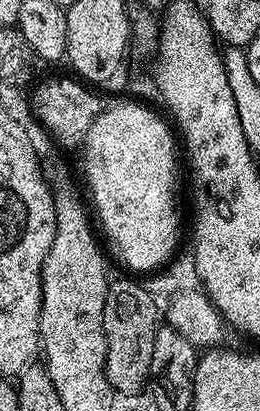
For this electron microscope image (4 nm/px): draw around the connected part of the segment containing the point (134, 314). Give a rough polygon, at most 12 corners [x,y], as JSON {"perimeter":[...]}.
{"perimeter":[[113,279],[104,307],[113,393],[145,391],[158,304]]}

